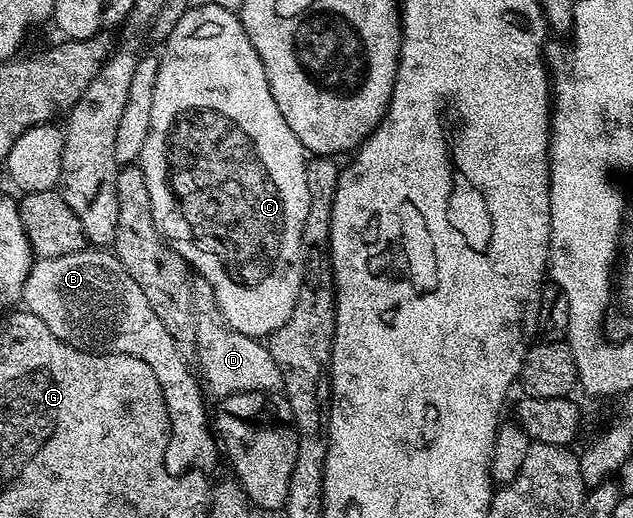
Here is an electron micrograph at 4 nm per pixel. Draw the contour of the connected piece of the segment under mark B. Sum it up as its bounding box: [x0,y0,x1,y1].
[21,249,220,473]

